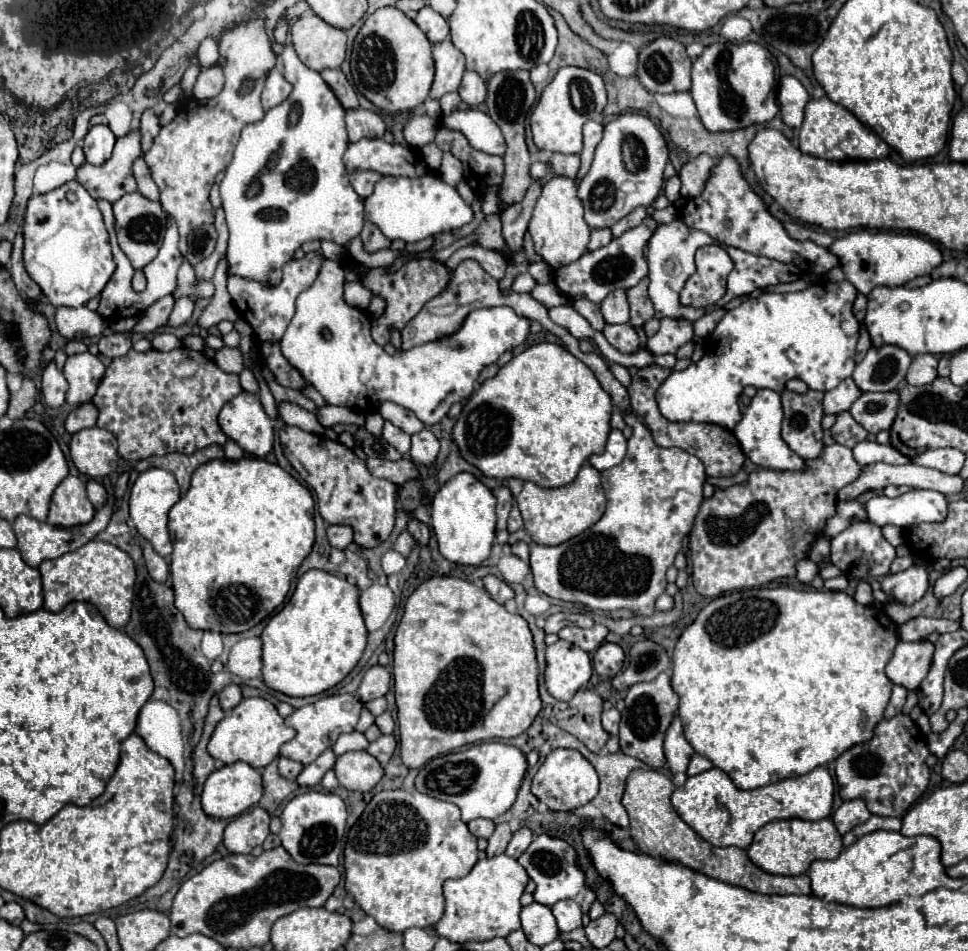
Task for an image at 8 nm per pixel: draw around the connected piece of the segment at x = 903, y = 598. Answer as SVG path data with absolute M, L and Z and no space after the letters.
M910 566L898 574L886 574L882 578L882 590L892 594L900 604L918 602L928 590L928 566Z

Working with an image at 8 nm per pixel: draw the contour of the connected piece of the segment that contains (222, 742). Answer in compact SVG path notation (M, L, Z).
M244 698L224 720L218 722L210 742L208 752L212 758L222 760L224 764L234 764L238 760L248 762L254 768L268 766L274 758L278 758L280 746L294 738L294 730L284 724L284 718L278 714L276 706L264 698Z

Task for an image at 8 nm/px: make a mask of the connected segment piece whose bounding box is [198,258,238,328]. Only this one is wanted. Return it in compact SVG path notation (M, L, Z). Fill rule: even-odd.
M222 258L220 260L220 264L218 264L218 268L216 268L216 274L214 274L214 278L212 278L212 284L214 284L214 288L216 288L216 294L212 296L212 300L210 300L210 304L206 306L206 310L202 312L202 316L200 316L200 320L198 320L198 324L200 324L200 328L210 328L210 326L216 326L218 322L222 322L222 320L230 320L230 322L234 322L236 318L238 318L238 310L234 308L234 304L232 304L232 298L230 298L230 294L228 294L228 290L226 290L226 258Z

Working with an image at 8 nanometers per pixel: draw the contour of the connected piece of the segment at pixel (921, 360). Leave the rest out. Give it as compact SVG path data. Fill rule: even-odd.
M918 354L914 356L910 370L908 370L908 384L912 386L924 386L930 384L938 374L936 374L936 366L938 366L938 358L932 354Z

